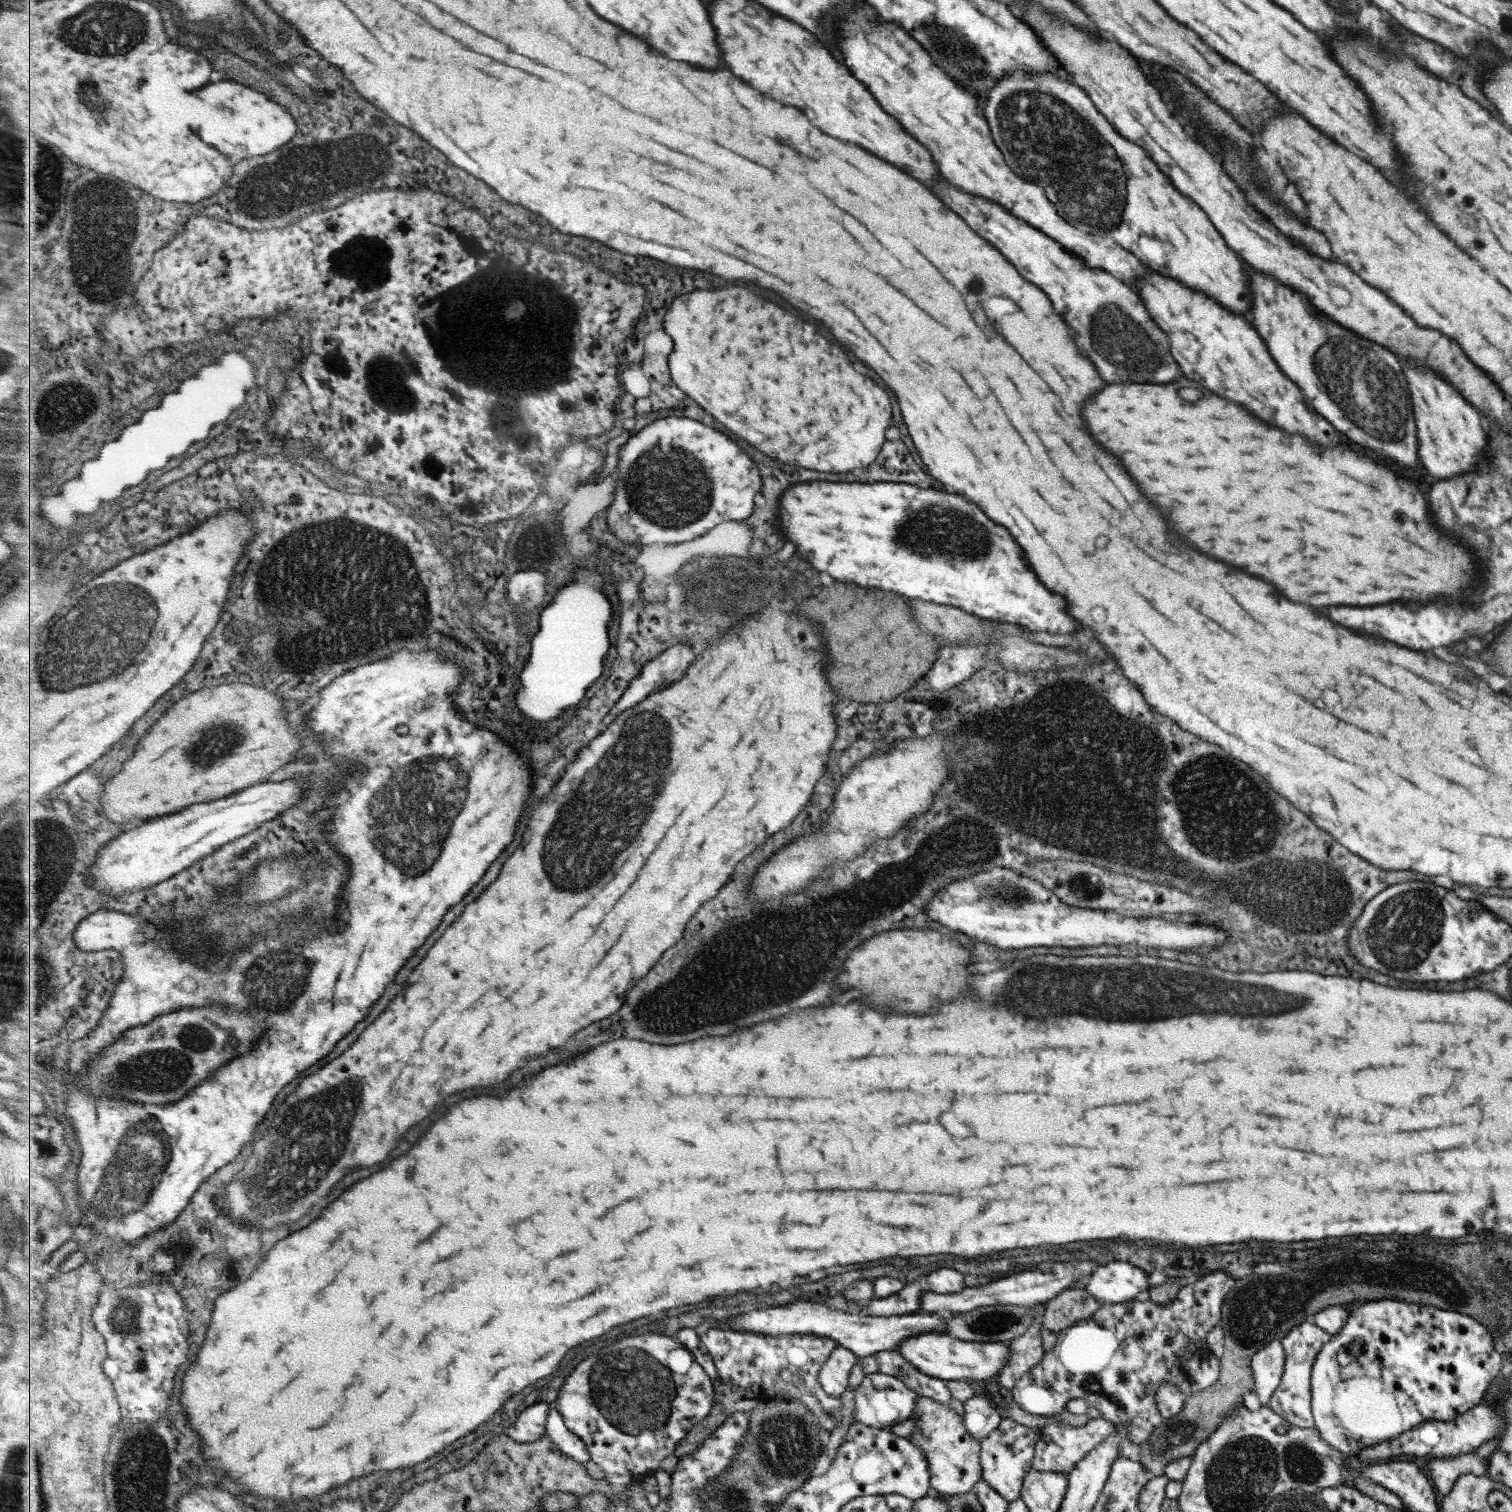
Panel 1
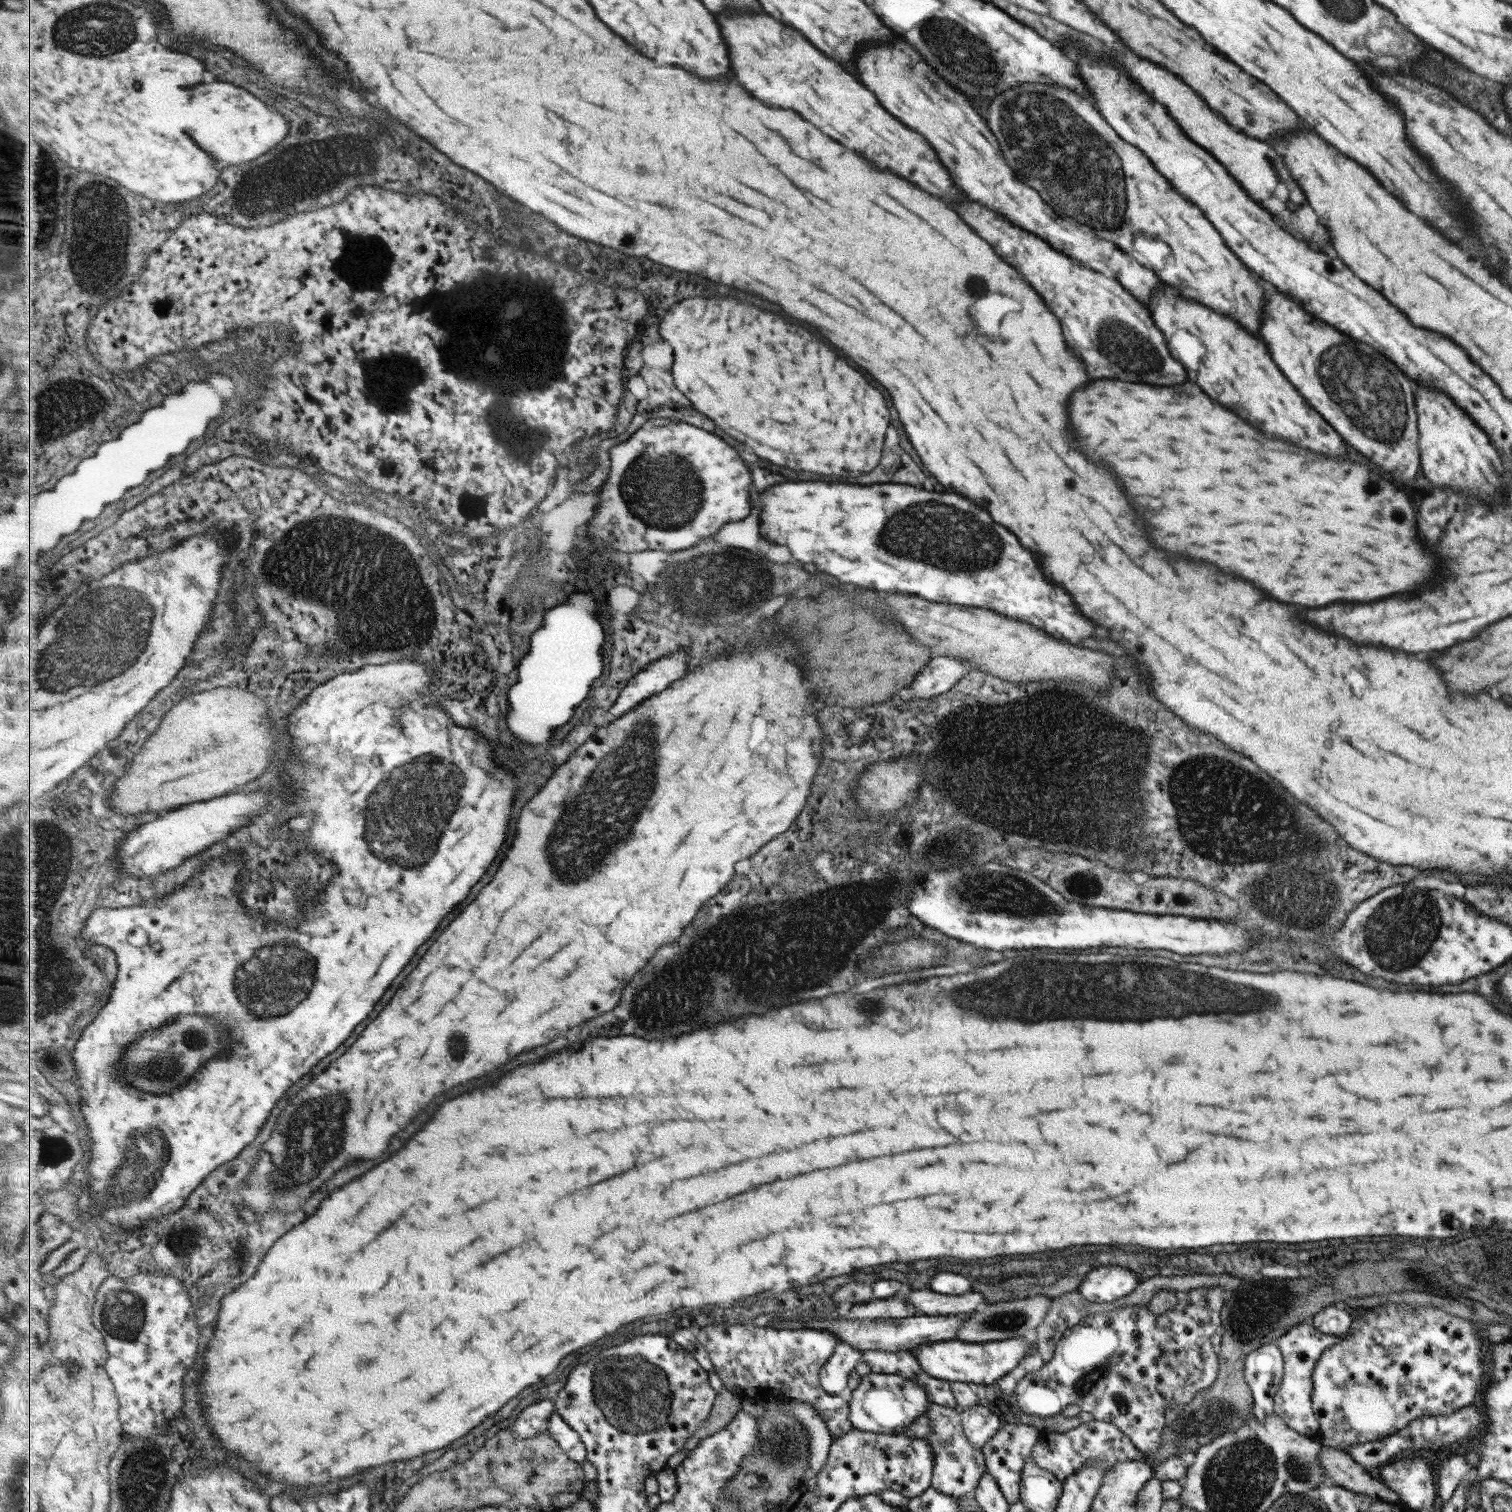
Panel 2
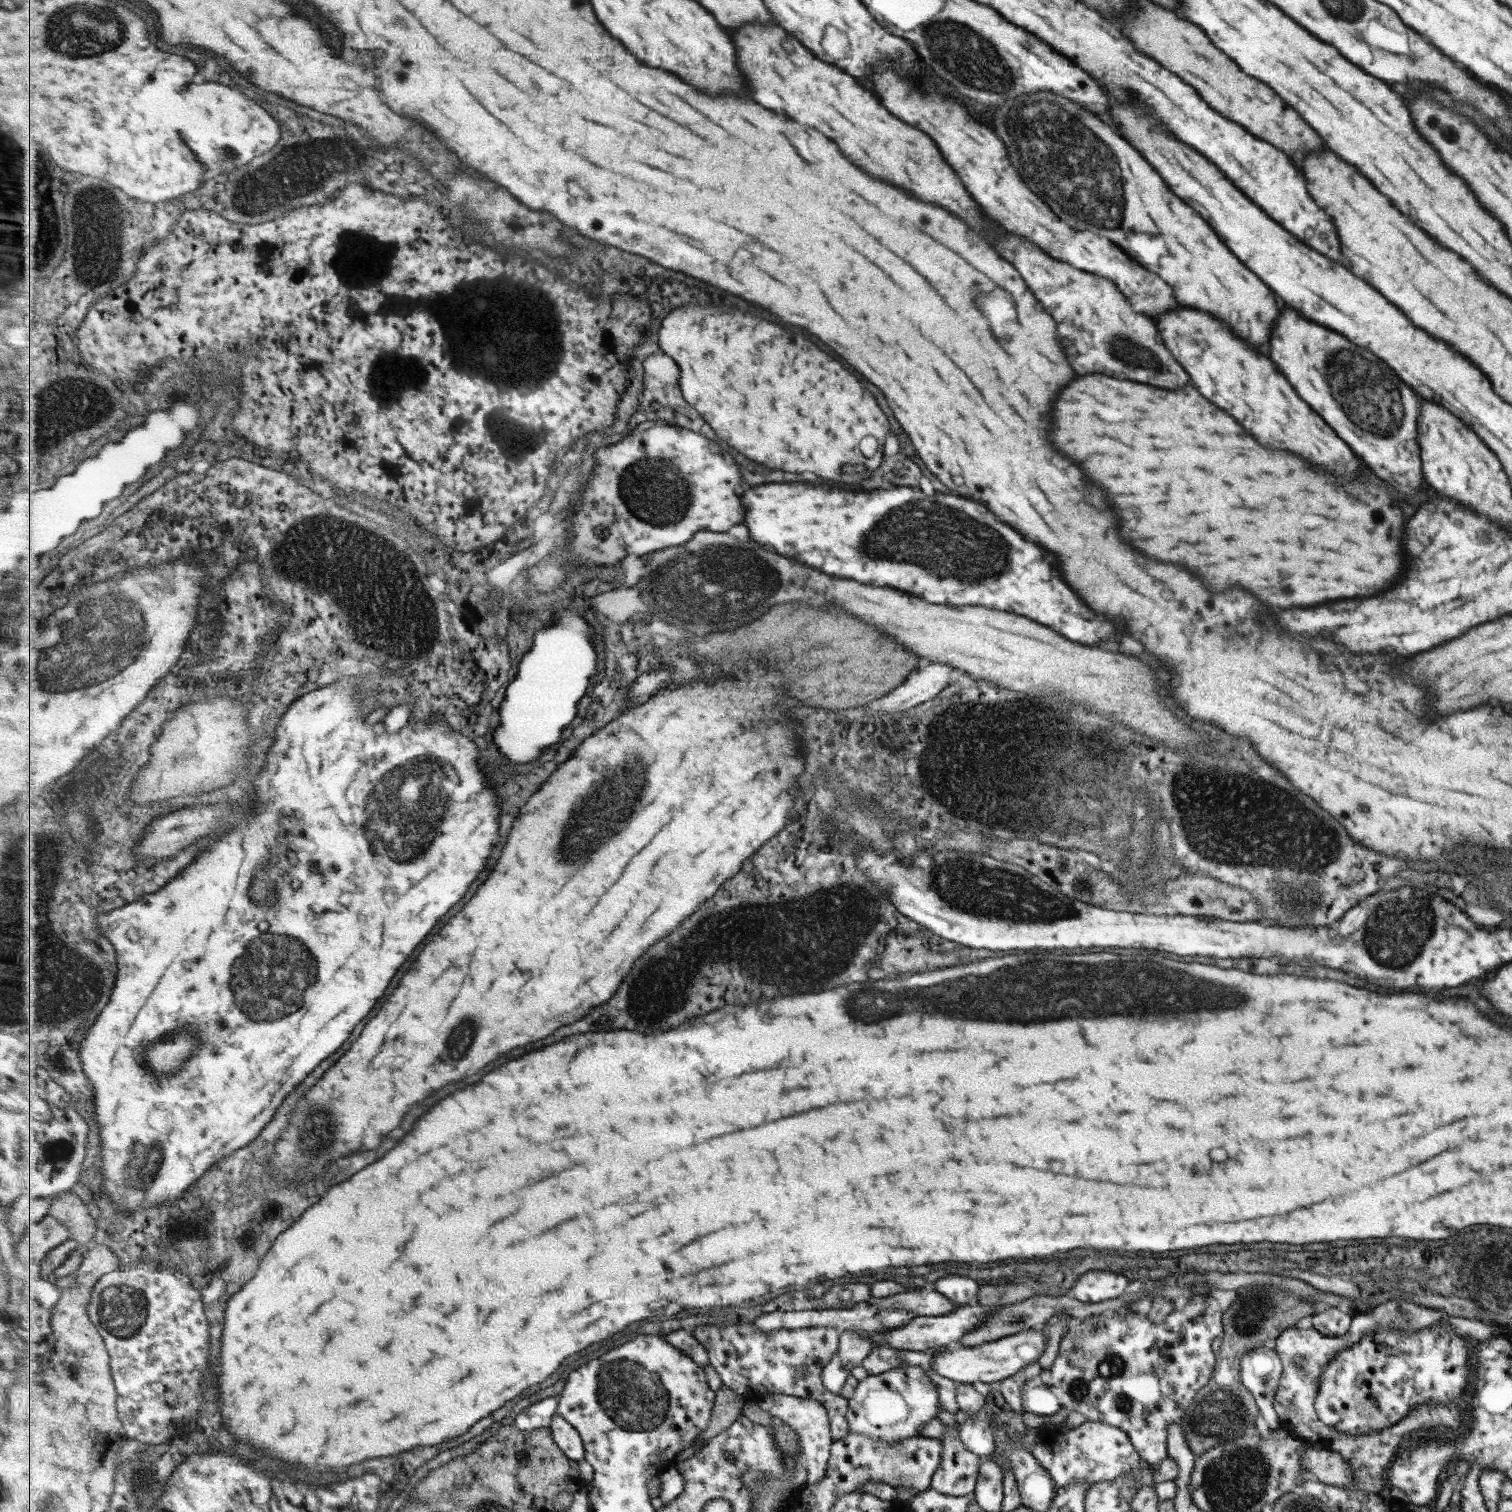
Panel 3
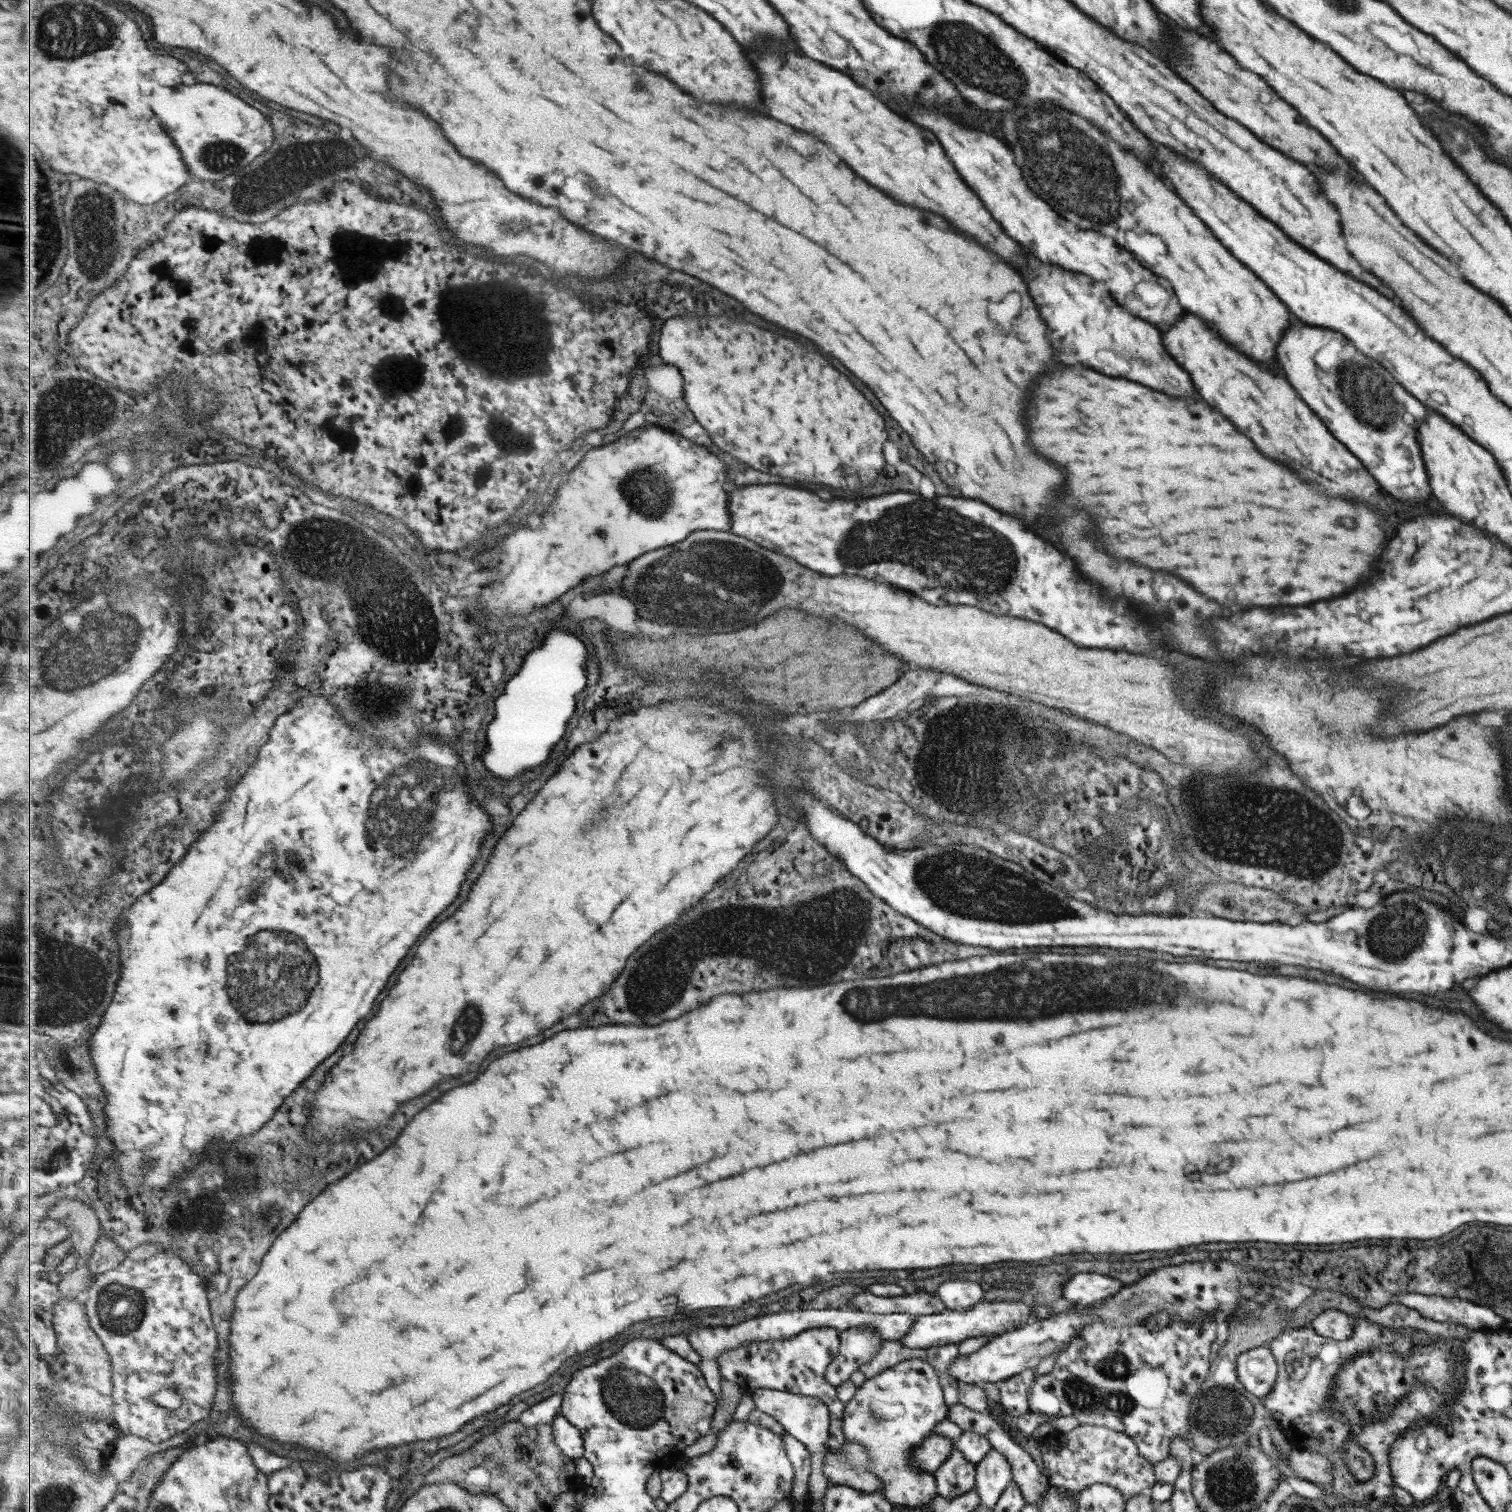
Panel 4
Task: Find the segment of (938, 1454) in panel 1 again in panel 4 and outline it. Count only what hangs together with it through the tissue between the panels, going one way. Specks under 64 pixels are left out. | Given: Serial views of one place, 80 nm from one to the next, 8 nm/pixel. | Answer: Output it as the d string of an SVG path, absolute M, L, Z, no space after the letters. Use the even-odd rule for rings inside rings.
M955 1440L952 1441L952 1451L947 1460L932 1472L936 1494L947 1499L961 1496L974 1488L975 1464L954 1448L954 1444Z

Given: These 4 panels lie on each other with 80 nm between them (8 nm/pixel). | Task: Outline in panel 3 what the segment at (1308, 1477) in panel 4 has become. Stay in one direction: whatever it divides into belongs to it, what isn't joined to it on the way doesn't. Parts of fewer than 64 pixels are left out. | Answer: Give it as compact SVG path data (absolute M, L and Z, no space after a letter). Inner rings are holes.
M1309 1446L1300 1454L1300 1467L1313 1474L1319 1483L1342 1487L1352 1485L1352 1470L1342 1459L1337 1447L1319 1449Z

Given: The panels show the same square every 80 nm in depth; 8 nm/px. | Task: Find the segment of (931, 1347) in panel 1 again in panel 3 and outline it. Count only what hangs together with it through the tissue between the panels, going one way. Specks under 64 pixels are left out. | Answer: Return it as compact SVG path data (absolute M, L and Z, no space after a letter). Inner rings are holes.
M1044 1326L1026 1328L1021 1332L985 1342L979 1346L962 1346L958 1343L944 1346L943 1349L932 1354L932 1369L943 1378L948 1378L955 1383L965 1383L978 1387L996 1385L1004 1378L1022 1370L1024 1366L1035 1362L1044 1352L1046 1347L1046 1334Z

